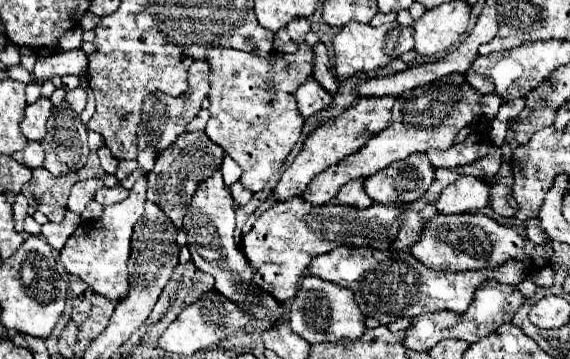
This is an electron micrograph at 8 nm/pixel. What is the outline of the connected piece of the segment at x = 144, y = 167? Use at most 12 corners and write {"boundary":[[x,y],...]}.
{"boundary":[[207,63],[189,67],[185,97],[147,95],[137,131],[139,171],[185,133],[207,97]]}

